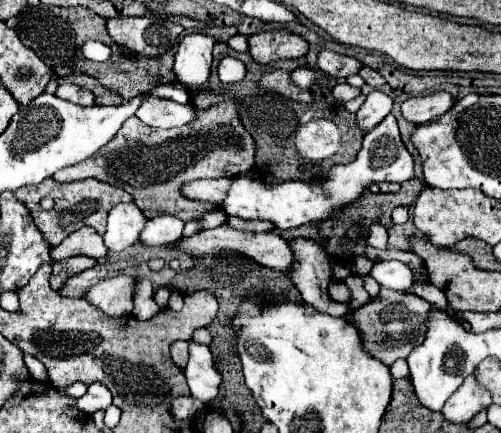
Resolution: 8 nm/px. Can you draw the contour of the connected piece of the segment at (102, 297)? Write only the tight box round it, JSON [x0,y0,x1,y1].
[85,274,133,316]

